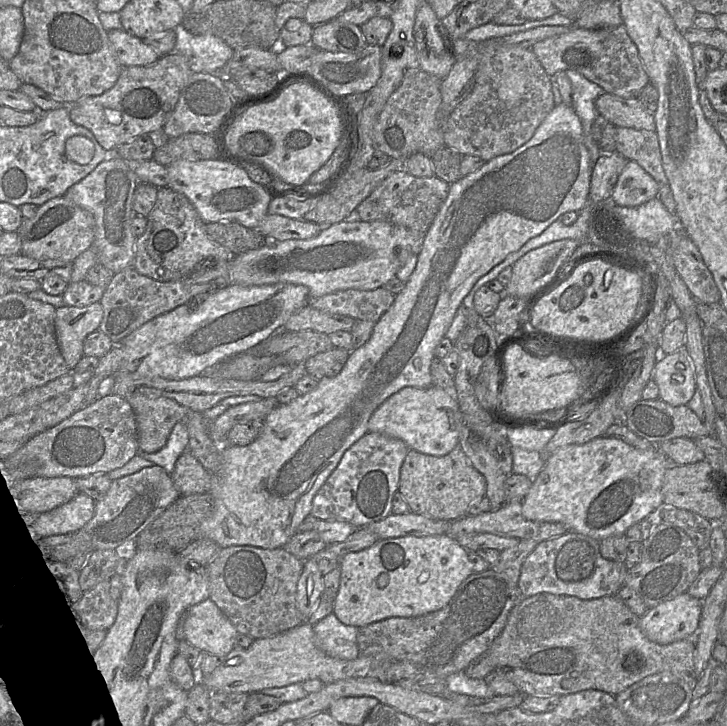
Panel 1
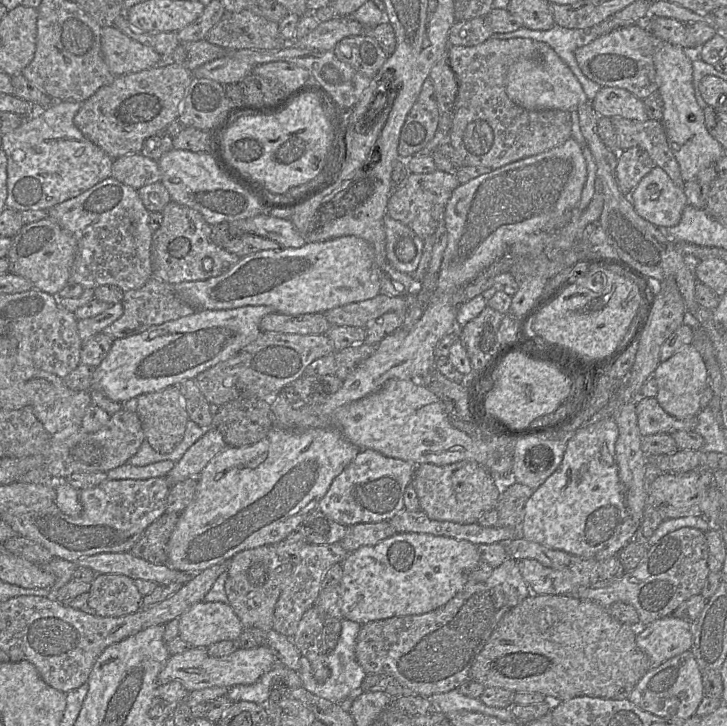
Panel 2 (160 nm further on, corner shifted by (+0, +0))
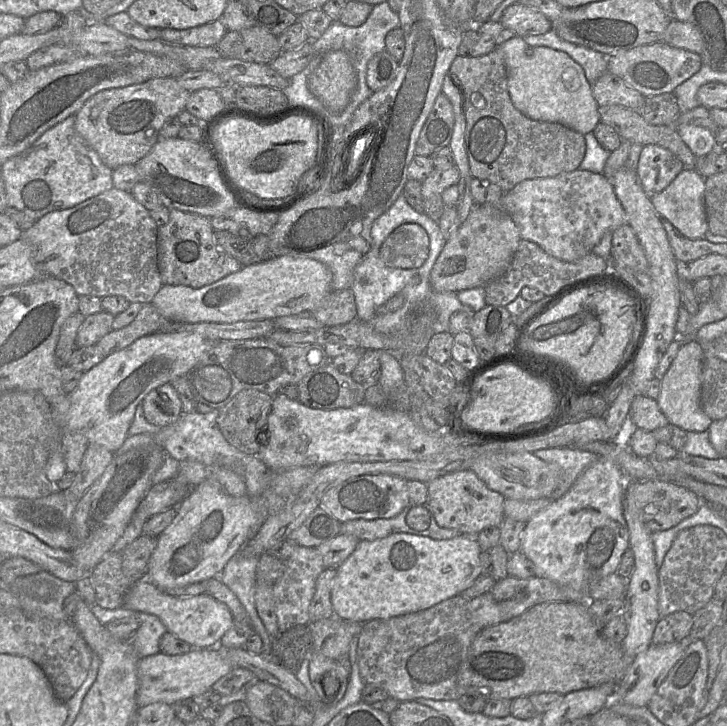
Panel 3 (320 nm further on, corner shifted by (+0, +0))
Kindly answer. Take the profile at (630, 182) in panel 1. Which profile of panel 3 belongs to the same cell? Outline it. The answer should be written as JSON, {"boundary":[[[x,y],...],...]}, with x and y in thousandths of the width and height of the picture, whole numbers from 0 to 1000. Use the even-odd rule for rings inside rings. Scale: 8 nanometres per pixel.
{"boundary":[[[941,233],[909,264],[895,271],[895,278],[911,302],[920,304],[938,324],[949,329],[968,329],[975,318],[970,287],[970,251],[957,233]]]}

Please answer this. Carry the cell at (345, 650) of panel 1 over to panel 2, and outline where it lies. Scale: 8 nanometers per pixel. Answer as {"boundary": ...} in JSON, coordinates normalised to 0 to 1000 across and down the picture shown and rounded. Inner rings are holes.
{"boundary":[[[469,854],[469,872],[462,891],[451,899],[451,917],[455,930],[446,941],[439,941],[431,931],[425,909],[414,904],[411,931],[415,945],[425,953],[461,968],[480,968],[483,963],[494,955],[498,939],[505,927],[494,915],[490,906],[490,880],[498,861],[483,854]]]}

